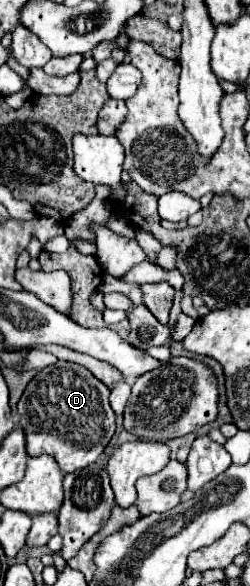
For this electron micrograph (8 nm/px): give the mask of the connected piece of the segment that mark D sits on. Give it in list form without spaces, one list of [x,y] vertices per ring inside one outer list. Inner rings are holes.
[[[58,361],[34,375],[18,401],[20,427],[26,437],[26,453],[30,457],[50,455],[62,469],[72,473],[94,463],[114,435],[114,411],[108,403],[110,389],[94,379],[86,367]]]

